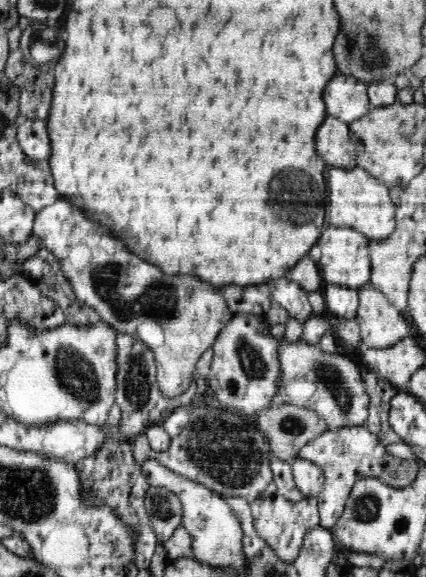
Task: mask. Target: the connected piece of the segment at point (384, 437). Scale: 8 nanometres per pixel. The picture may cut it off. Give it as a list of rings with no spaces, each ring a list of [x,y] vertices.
[[[372,371],[368,372],[363,379],[370,398],[365,426],[376,435],[382,445],[402,442],[403,439],[390,426],[390,401],[402,391]]]

